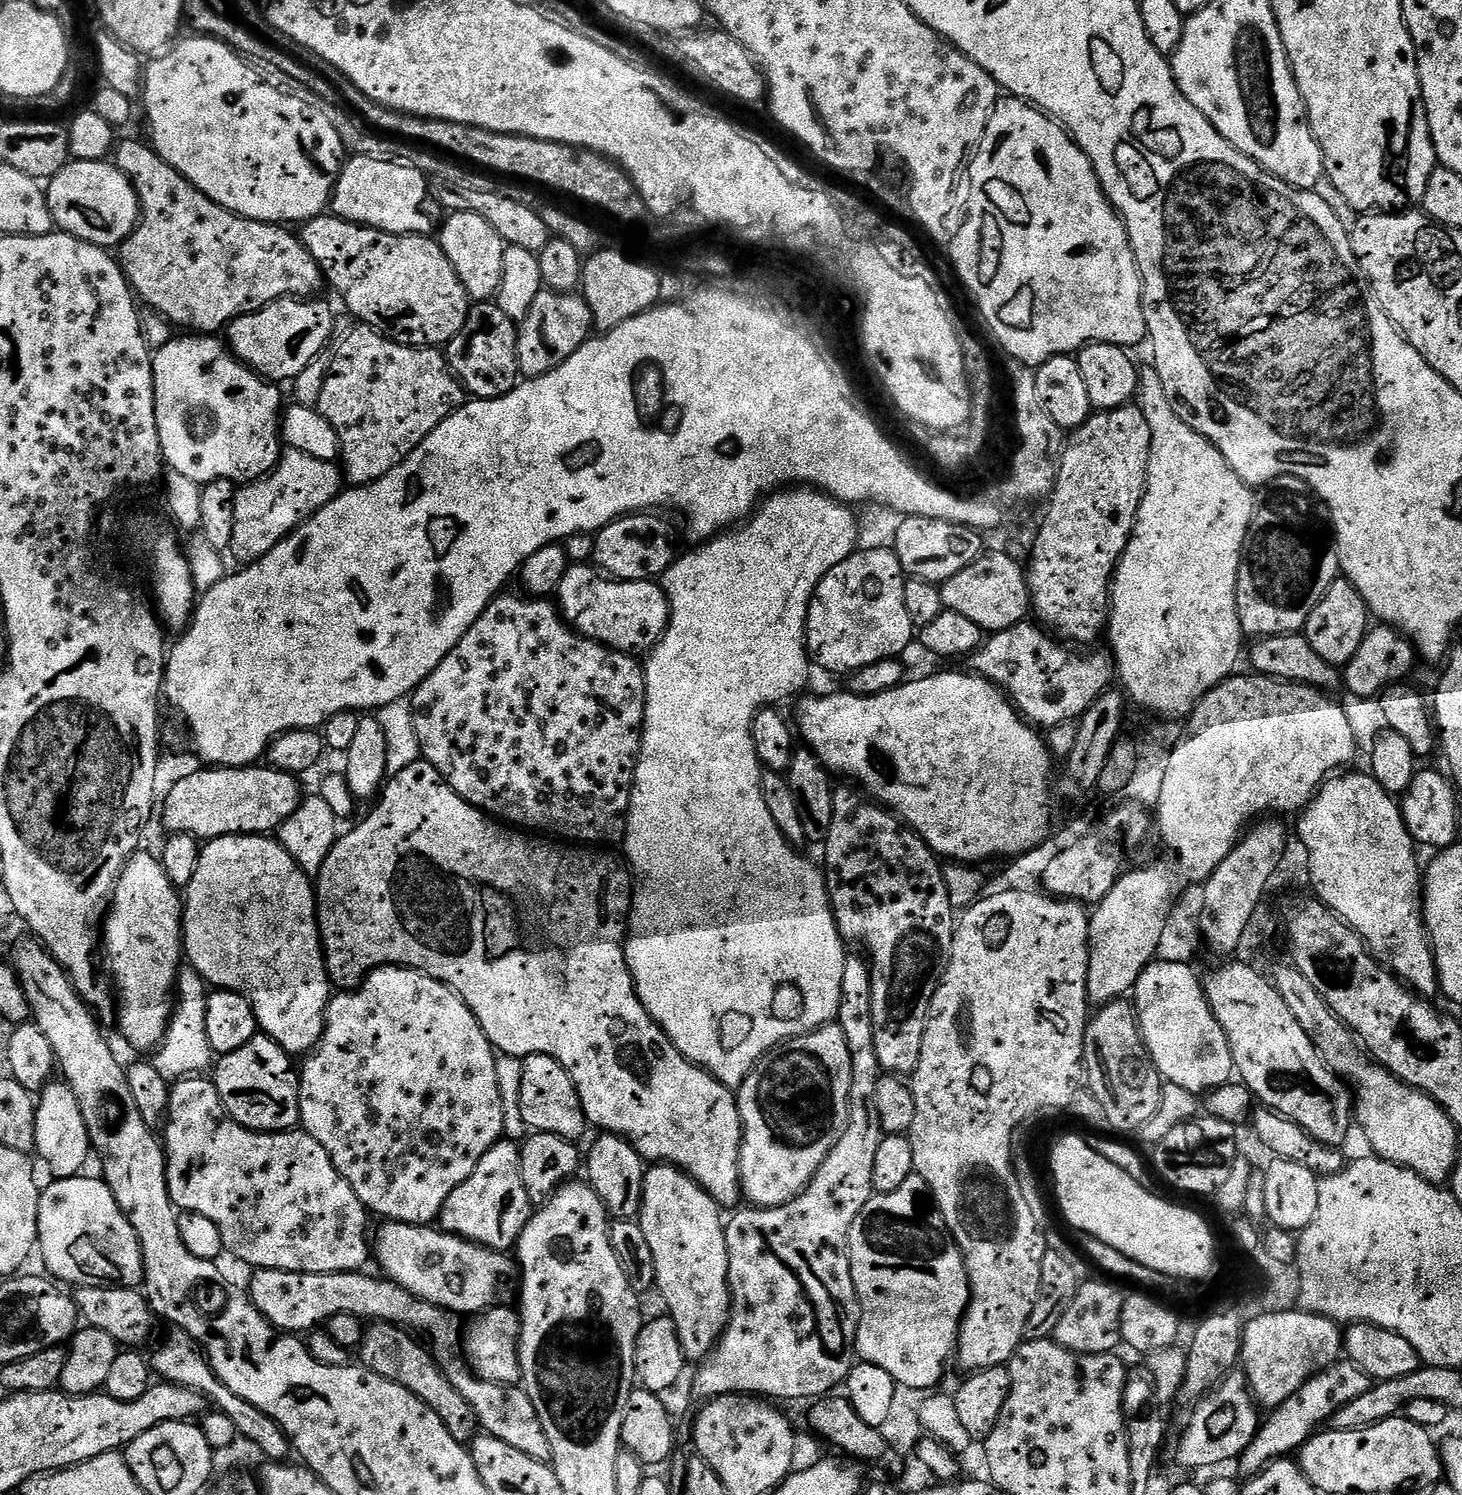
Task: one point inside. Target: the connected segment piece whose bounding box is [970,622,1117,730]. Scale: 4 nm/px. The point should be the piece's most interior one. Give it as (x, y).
(1048, 685)

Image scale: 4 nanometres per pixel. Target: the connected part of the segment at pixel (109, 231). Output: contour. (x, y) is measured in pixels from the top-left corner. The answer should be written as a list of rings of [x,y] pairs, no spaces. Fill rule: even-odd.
[[[72,160],[47,181],[46,195],[53,225],[76,240],[90,242],[93,248],[119,249],[124,240],[132,236],[132,231],[140,222],[140,199],[130,178],[121,168],[117,168],[115,163],[108,160]]]

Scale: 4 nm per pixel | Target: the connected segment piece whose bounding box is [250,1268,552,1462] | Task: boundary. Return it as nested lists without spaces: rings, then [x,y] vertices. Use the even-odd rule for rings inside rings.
[[[262,1268],[251,1273],[252,1275],[252,1288],[250,1287],[250,1299],[252,1305],[258,1309],[265,1318],[272,1323],[272,1327],[279,1330],[284,1334],[308,1334],[313,1330],[319,1329],[321,1326],[327,1325],[330,1318],[334,1318],[334,1314],[354,1314],[355,1316],[363,1318],[368,1322],[383,1322],[385,1324],[399,1324],[401,1328],[407,1328],[413,1333],[421,1334],[420,1332],[425,1332],[426,1335],[432,1336],[432,1340],[436,1343],[436,1348],[434,1355],[440,1365],[443,1368],[446,1378],[454,1386],[454,1390],[458,1390],[458,1394],[462,1394],[462,1398],[466,1398],[467,1404],[470,1406],[470,1410],[474,1410],[476,1415],[477,1425],[487,1435],[498,1438],[502,1442],[506,1442],[506,1446],[514,1446],[514,1450],[522,1450],[522,1454],[526,1454],[530,1458],[535,1460],[543,1460],[545,1462],[551,1461],[552,1451],[550,1450],[550,1438],[546,1438],[546,1430],[542,1430],[542,1418],[538,1418],[538,1410],[534,1410],[534,1402],[530,1402],[530,1398],[526,1395],[523,1387],[520,1386],[509,1386],[506,1384],[495,1384],[489,1380],[482,1380],[475,1372],[472,1371],[467,1359],[459,1351],[456,1352],[452,1349],[452,1332],[448,1329],[448,1319],[450,1319],[449,1313],[439,1308],[438,1306],[431,1305],[430,1302],[419,1300],[414,1294],[408,1293],[400,1285],[396,1285],[394,1281],[387,1278],[379,1278],[380,1280],[375,1280],[372,1276],[364,1276],[363,1271],[358,1272],[331,1272],[330,1274],[306,1274],[305,1272],[287,1272],[286,1270],[274,1270],[273,1268]]]

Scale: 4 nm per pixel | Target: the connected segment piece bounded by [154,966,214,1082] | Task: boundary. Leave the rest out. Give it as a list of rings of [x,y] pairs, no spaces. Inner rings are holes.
[[[188,966],[181,971],[178,981],[178,999],[168,1024],[168,1032],[164,1043],[160,1045],[154,1056],[158,1074],[169,1082],[195,1077],[213,1067],[214,1053],[210,1041],[206,1038],[206,1022],[204,1021],[204,1001],[206,999],[206,981],[197,974],[195,968]]]

